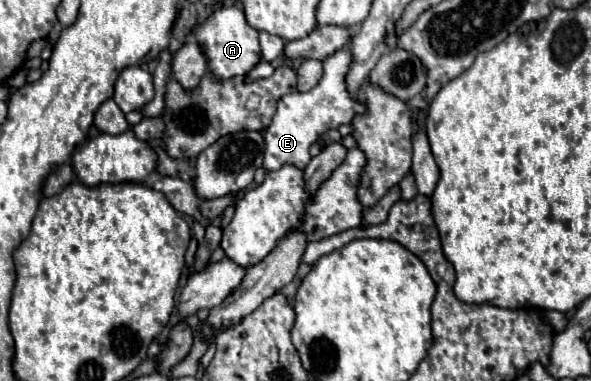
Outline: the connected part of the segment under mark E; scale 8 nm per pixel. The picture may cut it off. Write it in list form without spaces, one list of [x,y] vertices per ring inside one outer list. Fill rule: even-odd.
[[[342,48],[336,54],[324,58],[324,76],[310,92],[296,92],[280,98],[278,110],[272,118],[272,124],[268,126],[264,134],[264,170],[278,170],[284,164],[294,164],[298,168],[304,168],[310,162],[310,146],[318,140],[320,134],[338,128],[340,124],[352,122],[354,116],[366,114],[366,106],[352,100],[344,86],[344,74],[348,72],[348,66],[352,62],[350,48]]]

